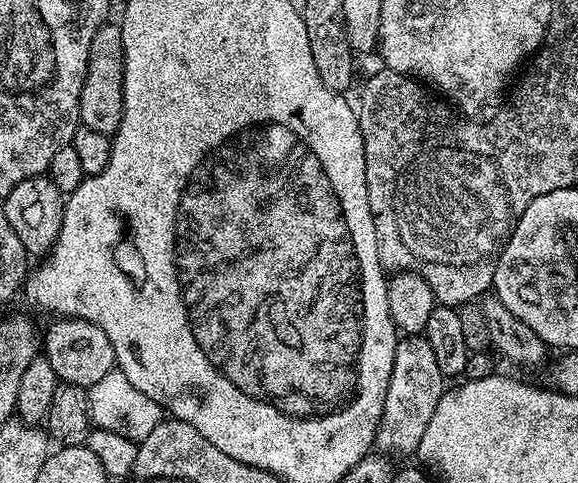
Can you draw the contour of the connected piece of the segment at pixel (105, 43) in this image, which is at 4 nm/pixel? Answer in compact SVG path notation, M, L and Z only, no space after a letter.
M107 22L96 30L92 46L88 49L88 70L84 78L84 90L80 90L81 127L96 130L96 134L113 137L120 126L124 110L124 42L122 26L118 22Z

